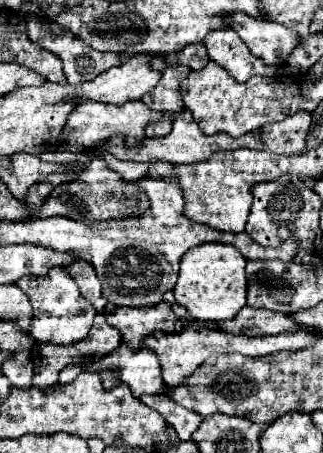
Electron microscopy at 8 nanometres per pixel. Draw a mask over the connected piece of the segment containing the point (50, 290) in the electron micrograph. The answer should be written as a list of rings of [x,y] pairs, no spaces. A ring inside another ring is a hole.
[[[55,267],[45,277],[29,275],[29,277],[21,279],[17,285],[25,291],[25,295],[29,295],[31,305],[33,305],[35,321],[33,321],[33,327],[29,329],[29,333],[35,341],[67,347],[67,345],[73,345],[87,337],[97,311],[93,309],[93,305],[87,299],[81,297],[77,283],[63,267]]]

